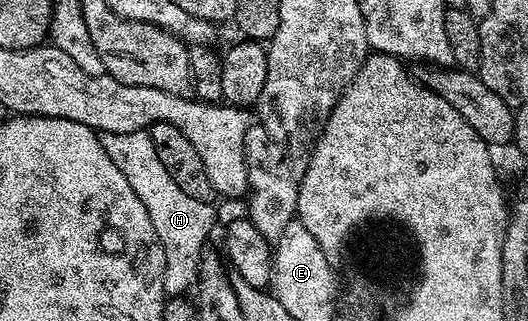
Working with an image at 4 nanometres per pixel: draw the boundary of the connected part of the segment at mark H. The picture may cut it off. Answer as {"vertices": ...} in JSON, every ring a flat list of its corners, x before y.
{"vertices":[[148,131,109,132,102,135,102,139,105,152,109,152,113,164,121,168,125,180,129,180,133,192,137,192,137,200,145,204,145,212,149,212,149,220,153,220,153,228,161,240,165,252,164,295,183,296,194,291,199,281,199,261,205,253,203,245,215,226,216,207,209,202,193,200,193,196,185,196,185,192,173,184,173,176,165,172,165,164,161,164]]}

